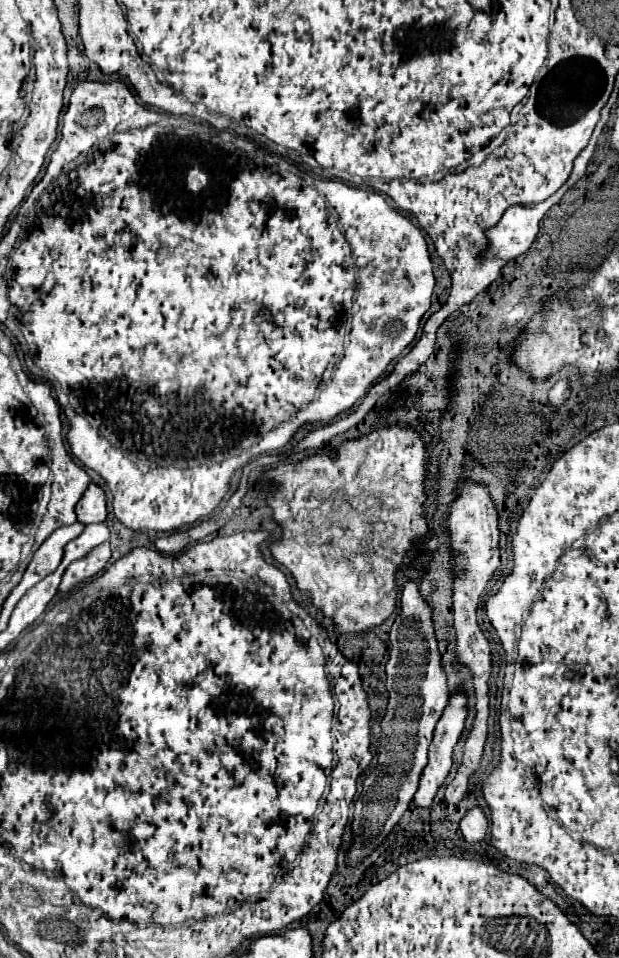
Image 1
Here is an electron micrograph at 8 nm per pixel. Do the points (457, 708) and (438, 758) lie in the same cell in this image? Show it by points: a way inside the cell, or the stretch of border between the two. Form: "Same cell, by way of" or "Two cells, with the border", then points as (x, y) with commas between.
Same cell, by way of (452, 733)

